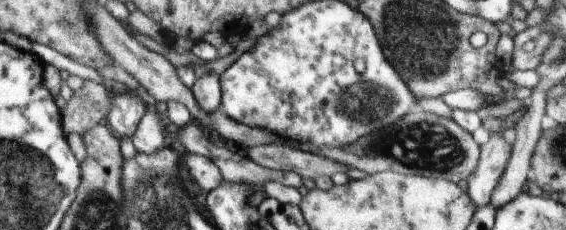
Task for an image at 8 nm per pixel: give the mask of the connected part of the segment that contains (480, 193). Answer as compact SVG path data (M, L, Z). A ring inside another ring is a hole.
M502 132L490 133L488 141L480 145L478 164L466 180L466 194L470 194L474 206L489 204L491 192L506 168L510 153L511 146L502 137Z

